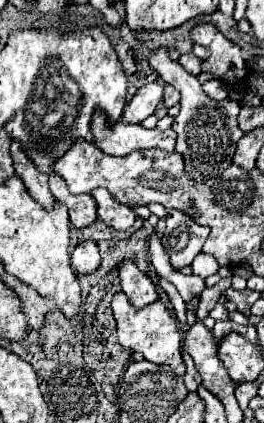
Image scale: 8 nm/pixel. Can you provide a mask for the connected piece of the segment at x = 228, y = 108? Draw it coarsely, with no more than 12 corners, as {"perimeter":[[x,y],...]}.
{"perimeter":[[149,54],[181,92],[175,152],[193,182],[221,178],[243,136],[239,102],[211,100],[197,78]]}

